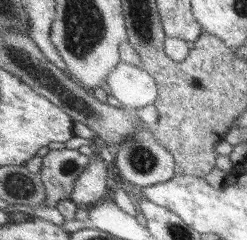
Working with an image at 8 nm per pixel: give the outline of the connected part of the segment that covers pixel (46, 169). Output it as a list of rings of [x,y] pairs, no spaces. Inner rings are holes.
[[[54,149],[45,151],[41,154],[41,165],[39,175],[41,182],[45,186],[47,198],[44,205],[55,207],[61,200],[71,199],[71,193],[75,189],[75,181],[86,170],[87,166],[92,162],[92,155],[81,154],[78,149]]]

